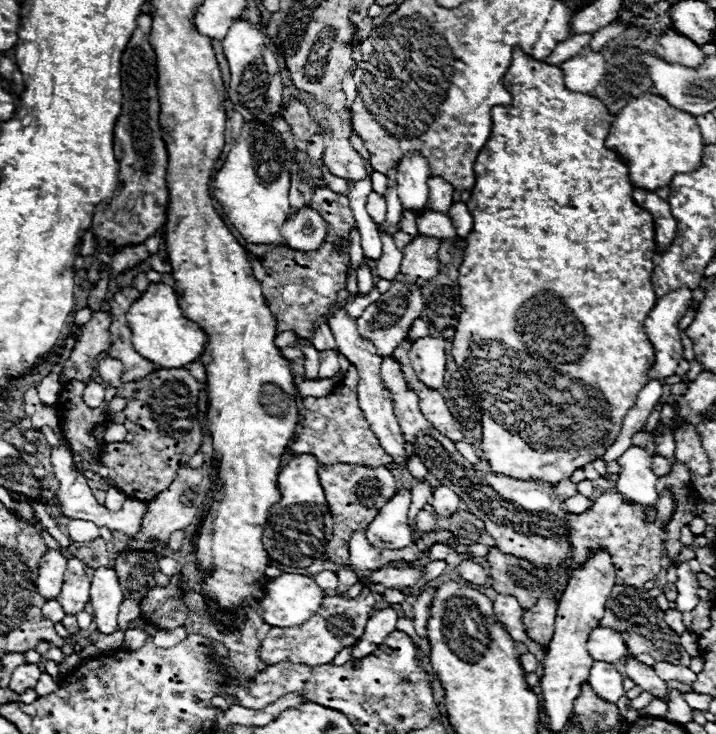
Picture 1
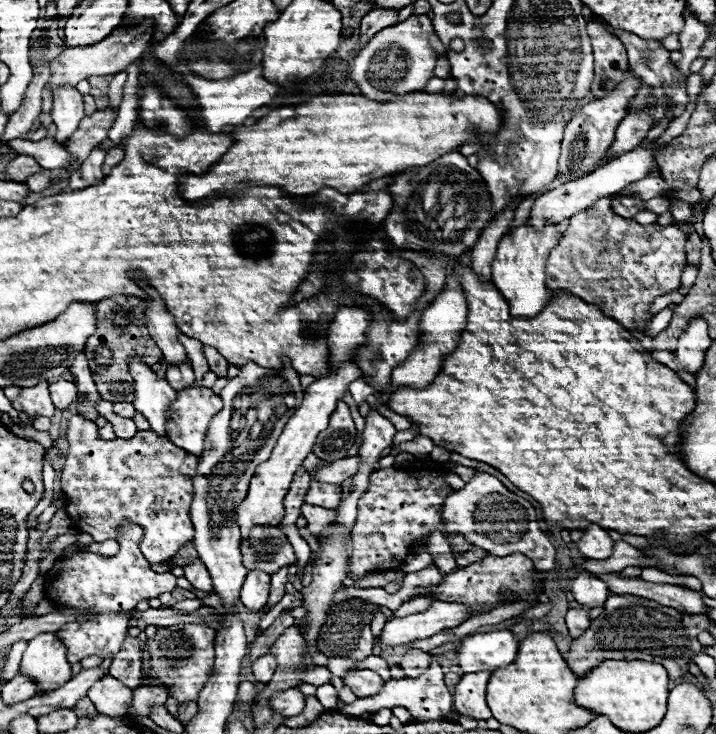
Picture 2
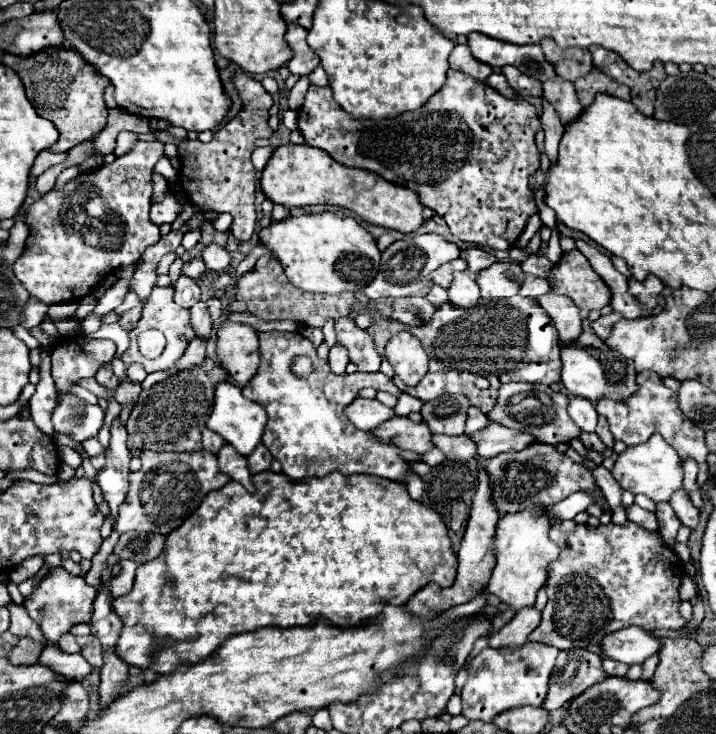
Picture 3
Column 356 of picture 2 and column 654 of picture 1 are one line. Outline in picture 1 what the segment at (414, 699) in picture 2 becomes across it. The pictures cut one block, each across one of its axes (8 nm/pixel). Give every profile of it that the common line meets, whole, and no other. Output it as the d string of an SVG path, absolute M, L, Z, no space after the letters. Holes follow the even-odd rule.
M652 700L648 706L644 706L642 710L640 710L640 716L664 716L666 714L666 710L668 710L668 706L666 706L666 702L662 702L662 700Z

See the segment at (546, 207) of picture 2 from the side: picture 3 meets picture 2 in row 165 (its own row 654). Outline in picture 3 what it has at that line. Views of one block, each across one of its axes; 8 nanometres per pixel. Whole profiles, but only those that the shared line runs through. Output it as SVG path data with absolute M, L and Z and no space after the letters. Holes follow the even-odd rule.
M622 628L620 632L612 632L602 640L602 654L612 656L628 666L642 664L648 656L658 654L660 638L644 628Z

